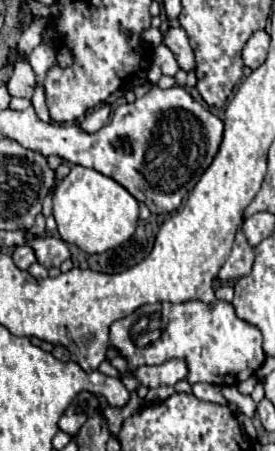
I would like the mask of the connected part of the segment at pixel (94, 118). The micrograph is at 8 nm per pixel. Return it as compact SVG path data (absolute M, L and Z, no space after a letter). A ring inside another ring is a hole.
M102 105L102 107L94 109L92 113L88 113L88 115L84 117L84 119L80 121L80 127L82 127L84 131L88 131L88 133L94 133L94 131L102 129L102 127L108 123L108 119L110 119L110 113L110 105Z

